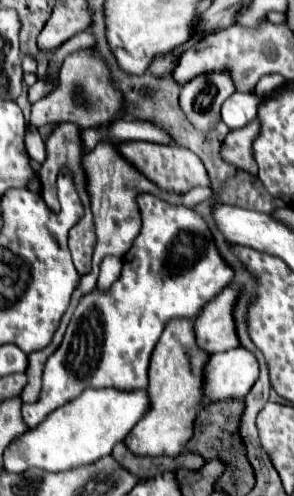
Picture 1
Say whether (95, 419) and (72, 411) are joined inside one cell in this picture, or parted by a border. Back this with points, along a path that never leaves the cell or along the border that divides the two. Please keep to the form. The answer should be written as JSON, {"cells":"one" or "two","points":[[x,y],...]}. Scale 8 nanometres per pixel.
{"cells":"one","points":[[82,422]]}

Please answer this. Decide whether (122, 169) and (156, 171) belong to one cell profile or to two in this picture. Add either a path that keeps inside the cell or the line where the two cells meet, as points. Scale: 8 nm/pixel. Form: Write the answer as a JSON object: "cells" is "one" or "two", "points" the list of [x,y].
{"cells":"two","points":[[119,150],[122,156],[130,161],[130,164],[135,165],[140,172],[144,173],[144,176],[148,177],[148,180],[151,180],[163,190]]}

